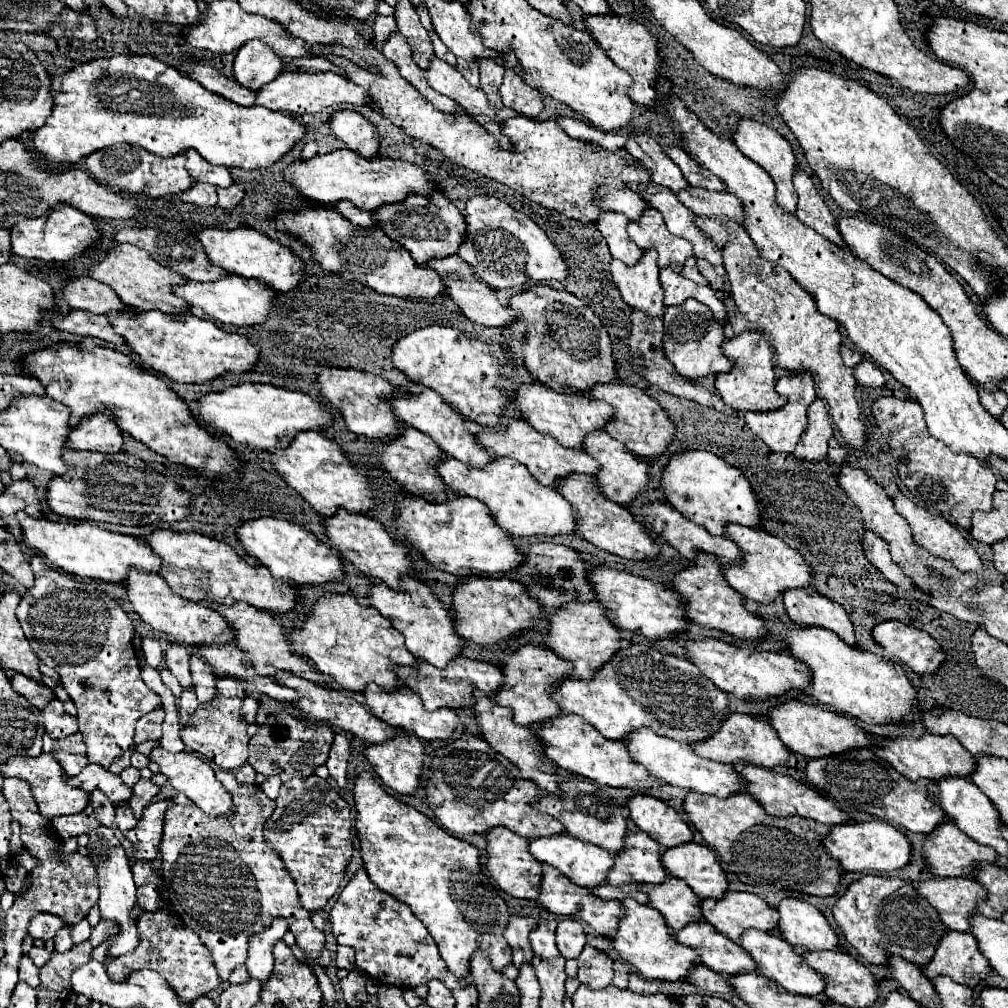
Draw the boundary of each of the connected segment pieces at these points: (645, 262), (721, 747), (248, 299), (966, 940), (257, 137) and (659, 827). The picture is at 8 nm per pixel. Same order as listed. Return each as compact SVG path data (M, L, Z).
M648 249L634 267L612 261L612 281L622 283L622 293L638 293L638 309L648 317L660 317L664 313L664 293L656 259L658 253Z
M732 713L730 717L726 717L720 729L714 735L710 735L708 741L696 741L690 747L700 757L720 761L720 763L730 763L730 765L752 763L752 765L762 765L762 767L774 767L774 765L784 763L788 757L788 747L778 739L776 731L766 721L758 721L750 715L740 715L740 713Z
M226 275L226 277L222 277L218 281L210 281L210 283L186 281L186 283L174 287L174 295L184 299L194 311L202 311L204 317L214 319L218 323L226 323L226 325L236 325L236 327L250 327L250 325L262 323L274 301L272 287L268 287L262 281L246 279L240 275Z
M946 931L936 945L936 953L922 975L934 979L938 975L950 975L956 983L976 987L990 975L988 959L980 953L976 937L964 931Z
M114 55L106 59L78 63L74 69L52 77L50 93L54 97L52 115L40 129L30 131L34 151L38 153L38 159L46 171L72 167L92 151L110 147L114 143L138 145L158 157L170 157L186 149L196 149L212 165L262 169L278 161L286 151L290 151L304 133L304 127L292 115L270 111L260 105L236 105L226 97L204 89L198 81L182 75L180 71L158 61L152 55Z
M632 795L628 799L628 809L630 819L638 825L638 829L648 833L662 847L670 849L692 841L690 827L664 801L652 795Z

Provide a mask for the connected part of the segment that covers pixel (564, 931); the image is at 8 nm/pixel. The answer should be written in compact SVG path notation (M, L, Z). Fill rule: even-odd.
M564 919L556 927L556 945L566 959L576 959L586 945L582 923L576 919Z

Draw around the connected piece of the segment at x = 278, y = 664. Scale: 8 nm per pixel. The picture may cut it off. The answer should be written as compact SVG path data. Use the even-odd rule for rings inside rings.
M206 601L204 605L212 607L214 611L218 611L228 623L230 623L230 629L234 631L234 643L250 657L250 663L256 671L256 675L264 675L264 677L272 677L276 671L290 671L294 675L300 675L308 681L314 681L318 685L326 685L328 677L324 677L318 669L314 669L304 657L298 657L292 647L290 647L290 641L286 639L284 635L284 629L272 619L272 615L268 611L260 611L244 601L236 601L234 605L218 605L218 603L212 603L212 601Z

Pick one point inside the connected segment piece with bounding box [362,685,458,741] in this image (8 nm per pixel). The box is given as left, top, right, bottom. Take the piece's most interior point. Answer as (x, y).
(403, 708)

